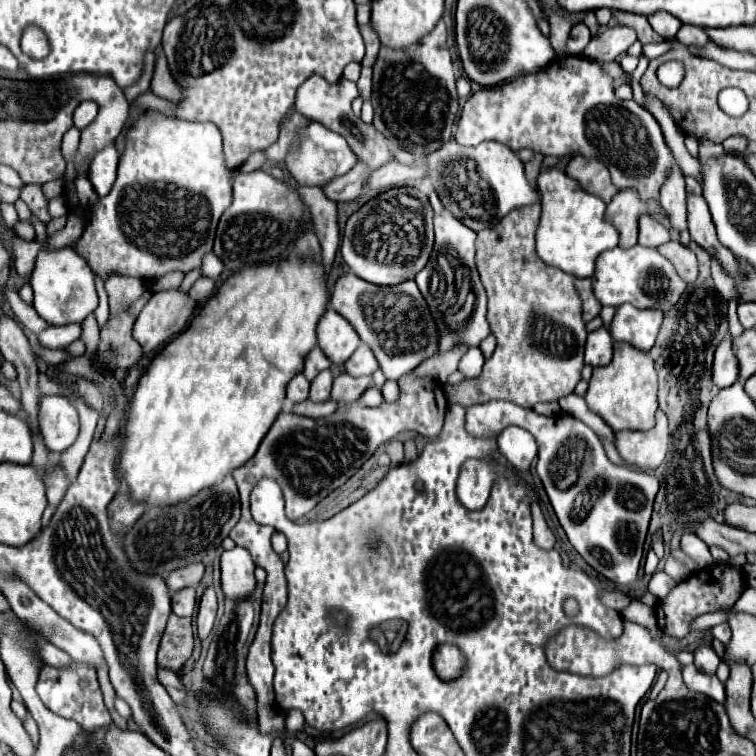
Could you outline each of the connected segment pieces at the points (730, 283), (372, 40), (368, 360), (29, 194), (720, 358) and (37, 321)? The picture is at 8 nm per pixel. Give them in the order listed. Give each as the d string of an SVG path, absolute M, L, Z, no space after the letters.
M710 260L712 262L712 280L714 280L714 286L716 286L716 290L724 296L724 298L738 298L738 294L736 294L736 286L734 286L734 278L730 276L730 274L726 274L724 272L724 268L722 268L722 264L718 262L718 260Z
M370 24L360 26L360 32L362 32L364 44L366 44L366 56L364 56L364 60L362 60L362 66L374 66L376 56L378 56L378 50L380 50L380 40L378 40L378 36L376 36L376 32L372 30Z
M358 346L356 352L344 362L344 372L350 376L370 376L372 372L378 370L378 362L372 354L372 350L368 350L368 346Z
M26 184L24 188L22 188L22 196L20 196L26 204L28 204L28 208L46 224L46 222L50 222L50 216L48 216L48 200L44 198L44 194L42 194L42 190L40 190L40 186L38 184Z
M728 332L726 338L716 346L712 362L712 382L718 388L728 388L738 380L736 356L732 354L732 338Z
M4 288L4 296L8 298L8 302L10 302L14 314L20 318L20 322L22 322L28 330L32 330L34 334L40 334L42 330L46 330L46 328L50 326L46 320L42 320L42 318L36 314L36 310L34 310L32 306L28 306L28 304L24 304L24 302L20 300L18 292L14 292L14 290L10 290L10 288Z

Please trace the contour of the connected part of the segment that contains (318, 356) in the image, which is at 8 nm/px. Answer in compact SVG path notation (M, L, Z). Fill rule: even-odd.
M316 346L312 352L306 354L304 358L304 370L302 374L308 378L308 380L314 380L322 370L330 368L330 360L324 356L324 352Z

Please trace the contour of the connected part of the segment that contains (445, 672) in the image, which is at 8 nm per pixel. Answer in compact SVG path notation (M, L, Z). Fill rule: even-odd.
M442 644L434 656L432 656L432 664L434 664L434 670L436 674L444 680L444 682L450 682L450 680L456 680L464 666L466 666L466 658L464 654L458 650L458 646L452 646L452 644Z

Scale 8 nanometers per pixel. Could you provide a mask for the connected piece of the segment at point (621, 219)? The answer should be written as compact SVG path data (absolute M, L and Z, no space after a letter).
M620 190L606 206L604 220L610 222L620 234L620 248L630 248L638 240L638 216L648 212L648 206L636 198L632 190Z

